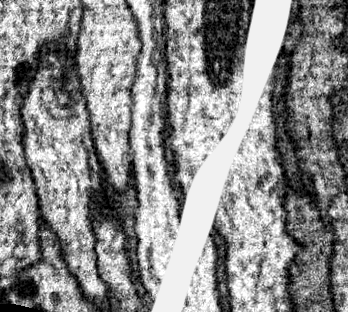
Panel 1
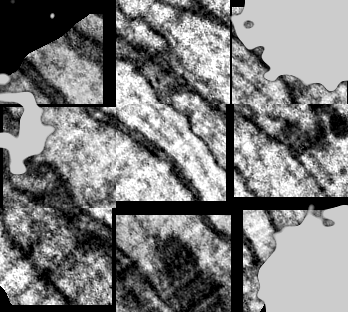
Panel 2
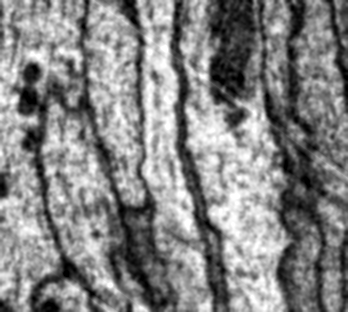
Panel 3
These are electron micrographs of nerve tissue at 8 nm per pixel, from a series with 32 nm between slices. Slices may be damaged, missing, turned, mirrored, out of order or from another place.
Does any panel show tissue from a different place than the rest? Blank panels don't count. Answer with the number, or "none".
none

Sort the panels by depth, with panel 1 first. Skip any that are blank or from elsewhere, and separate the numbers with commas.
1, 2, 3

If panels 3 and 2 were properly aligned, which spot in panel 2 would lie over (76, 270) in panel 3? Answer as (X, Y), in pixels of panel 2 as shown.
(183, 6)

